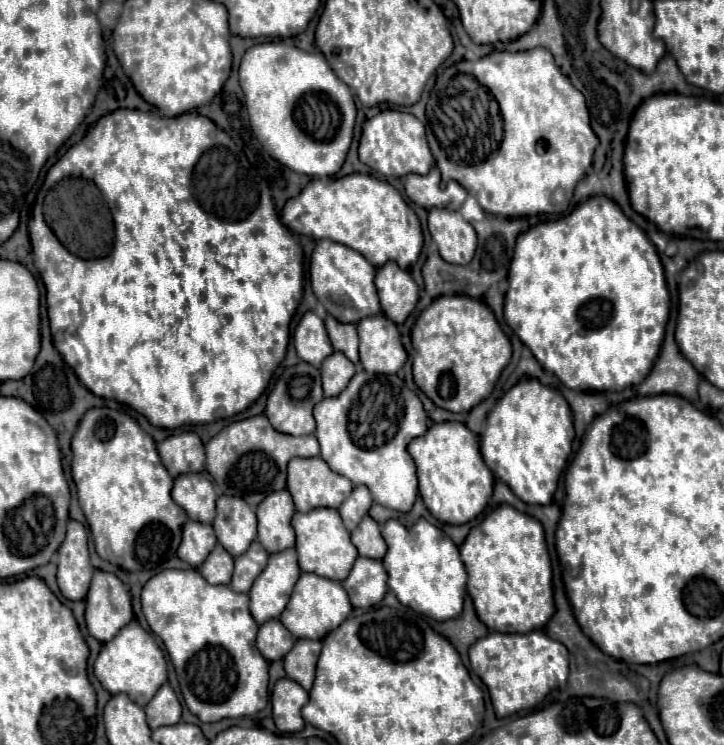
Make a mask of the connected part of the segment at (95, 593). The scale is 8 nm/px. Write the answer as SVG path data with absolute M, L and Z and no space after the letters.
M96 569L86 595L86 625L90 635L106 643L132 619L130 595L124 583L114 573Z

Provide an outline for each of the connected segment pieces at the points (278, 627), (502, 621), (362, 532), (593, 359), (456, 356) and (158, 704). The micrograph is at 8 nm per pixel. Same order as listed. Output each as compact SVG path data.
M270 619L260 625L256 635L256 647L266 661L282 659L292 649L292 645L294 645L292 635L278 619Z
M500 505L494 509L482 523L470 529L468 537L460 545L460 555L468 573L468 595L472 597L478 619L490 629L498 633L526 633L532 629L540 629L548 623L554 613L552 601L552 567L544 541L542 525L518 509L510 505Z
M368 515L352 531L352 543L360 555L366 555L370 559L382 559L386 553L386 543L380 535L380 525Z
M604 195L590 197L588 201L582 201L569 215L541 222L530 227L522 235L518 235L518 243L514 247L514 257L512 257L510 271L508 271L504 319L514 329L514 333L522 339L522 343L534 353L538 363L548 373L554 373L566 387L580 389L580 391L622 391L630 385L642 383L642 379L652 369L652 363L660 351L660 345L664 339L664 327L668 321L668 311L670 311L670 297L668 297L666 277L658 251L654 243L646 237L646 233L636 223L632 223L632 229L630 229L630 219L622 213L618 203L614 203L612 199L606 199Z
M442 295L434 299L414 323L412 347L414 383L436 407L452 413L470 411L484 401L512 355L512 345L490 307L466 295Z
M164 683L156 691L154 699L144 707L144 711L146 711L146 717L148 717L150 729L156 729L156 727L162 727L162 725L178 723L182 707L180 707L180 701L178 701L176 693L172 691L172 687L168 683Z

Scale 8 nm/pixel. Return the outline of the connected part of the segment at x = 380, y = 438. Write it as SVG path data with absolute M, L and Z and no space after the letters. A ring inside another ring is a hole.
M358 371L354 379L348 383L348 387L342 391L342 395L336 397L324 397L318 407L314 407L314 419L318 423L316 427L316 439L320 443L320 457L340 475L348 477L354 485L366 485L370 489L370 495L376 503L396 509L396 511L410 511L412 503L418 493L416 483L416 467L412 457L406 451L406 445L414 439L426 433L428 429L428 415L424 413L424 407L420 399L406 389L404 381L398 375L368 375L366 371ZM360 391L372 391L366 397L362 397ZM378 401L388 401L388 409L384 409Z

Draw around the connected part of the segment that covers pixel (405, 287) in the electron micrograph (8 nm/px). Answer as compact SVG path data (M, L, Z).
M394 261L376 269L376 289L382 311L394 323L404 323L418 301L418 285L406 269L400 269Z

